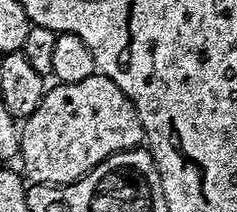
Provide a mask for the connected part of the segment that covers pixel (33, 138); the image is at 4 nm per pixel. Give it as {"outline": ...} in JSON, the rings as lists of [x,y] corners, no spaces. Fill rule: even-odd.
{"outline":[[[94,74],[83,82],[54,85],[19,128],[20,167],[32,183],[72,184],[111,154],[136,148],[144,141],[135,106],[111,78]]]}

